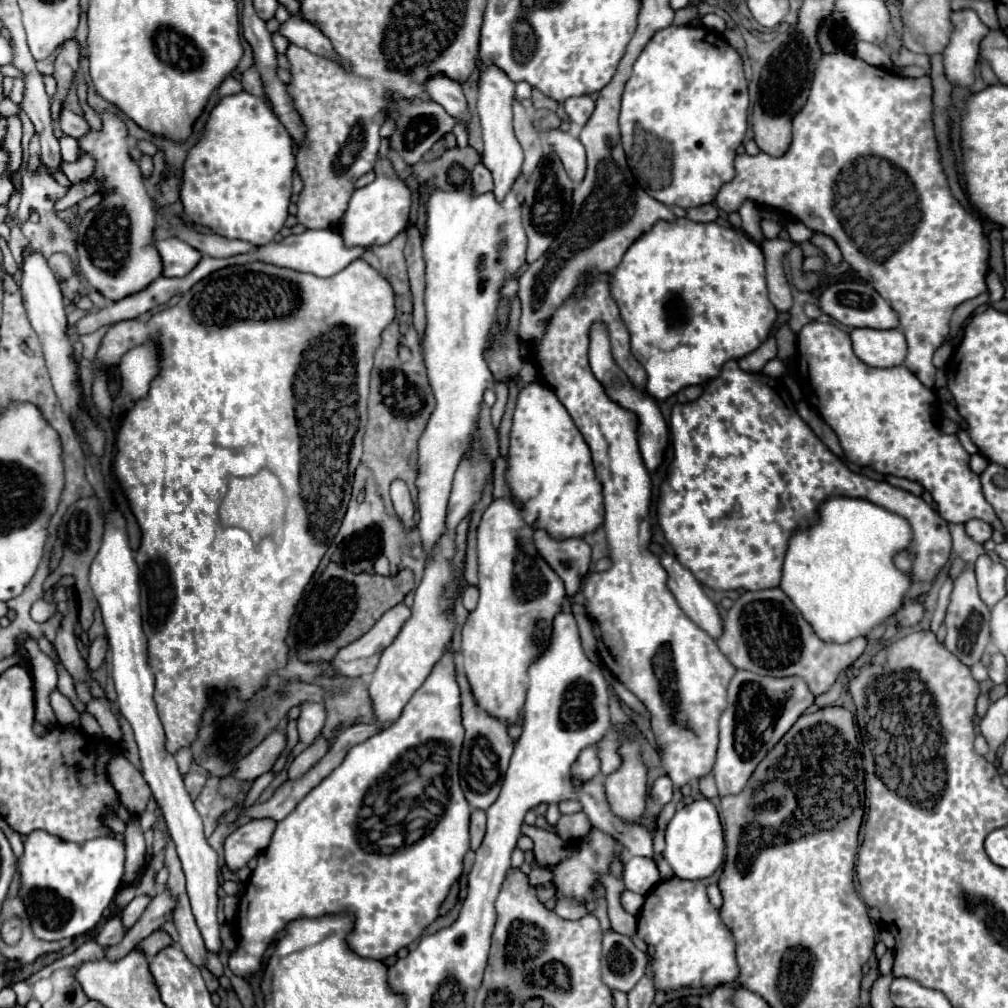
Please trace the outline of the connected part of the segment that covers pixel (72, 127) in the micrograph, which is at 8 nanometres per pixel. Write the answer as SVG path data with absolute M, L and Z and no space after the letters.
M65 109L63 113L61 113L61 119L59 119L59 125L61 125L61 129L63 129L63 133L67 133L67 135L71 135L71 137L83 137L83 135L87 135L89 133L89 123L85 121L85 117L81 117L81 115L77 115L77 113L73 113L73 111L69 111L69 109Z

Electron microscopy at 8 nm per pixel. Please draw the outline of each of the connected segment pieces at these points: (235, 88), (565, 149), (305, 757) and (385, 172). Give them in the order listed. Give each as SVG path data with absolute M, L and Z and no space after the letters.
M227 77L223 83L221 83L221 87L219 87L219 99L223 99L225 95L235 95L235 93L239 93L243 87L241 87L241 81L237 81L237 79L233 79L233 77Z
M559 129L539 131L539 135L543 135L547 139L547 143L553 147L553 151L557 151L557 155L563 161L563 167L565 167L567 175L575 183L581 183L583 177L585 177L585 169L587 169L585 147L581 145L581 141L575 139L575 137L571 137L569 133L559 131Z
M319 735L317 741L315 741L309 749L305 749L301 755L297 755L297 757L293 759L293 763L291 763L291 767L289 767L289 779L301 777L307 769L311 769L311 767L327 753L327 749L329 749L327 737L325 737L325 735Z
M377 159L375 163L377 179L367 187L361 187L353 193L349 207L341 221L341 237L345 247L371 247L371 245L385 245L397 233L401 233L409 219L411 209L411 191L407 185L397 177L393 165L387 159Z

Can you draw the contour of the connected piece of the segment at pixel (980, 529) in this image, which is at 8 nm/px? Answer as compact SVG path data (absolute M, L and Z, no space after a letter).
M971 519L969 523L965 523L965 529L979 543L989 541L991 535L993 535L993 527L989 523L985 523L985 521L979 521L979 519Z

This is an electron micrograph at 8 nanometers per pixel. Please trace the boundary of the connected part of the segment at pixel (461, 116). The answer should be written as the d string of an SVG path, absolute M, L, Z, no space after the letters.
M437 73L425 81L425 91L429 93L429 97L435 103L443 105L445 111L449 111L449 115L453 115L459 123L469 121L467 101L465 101L459 81L453 81L453 79L445 77L443 73Z

